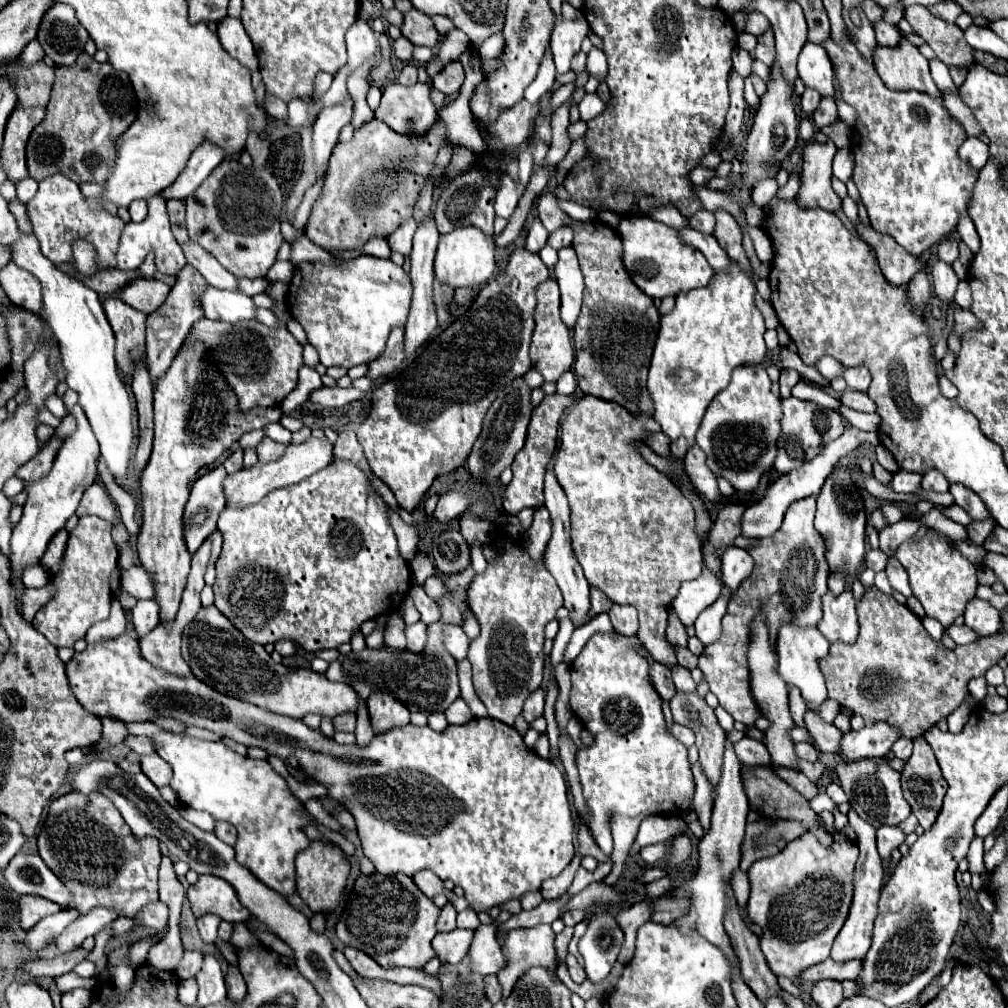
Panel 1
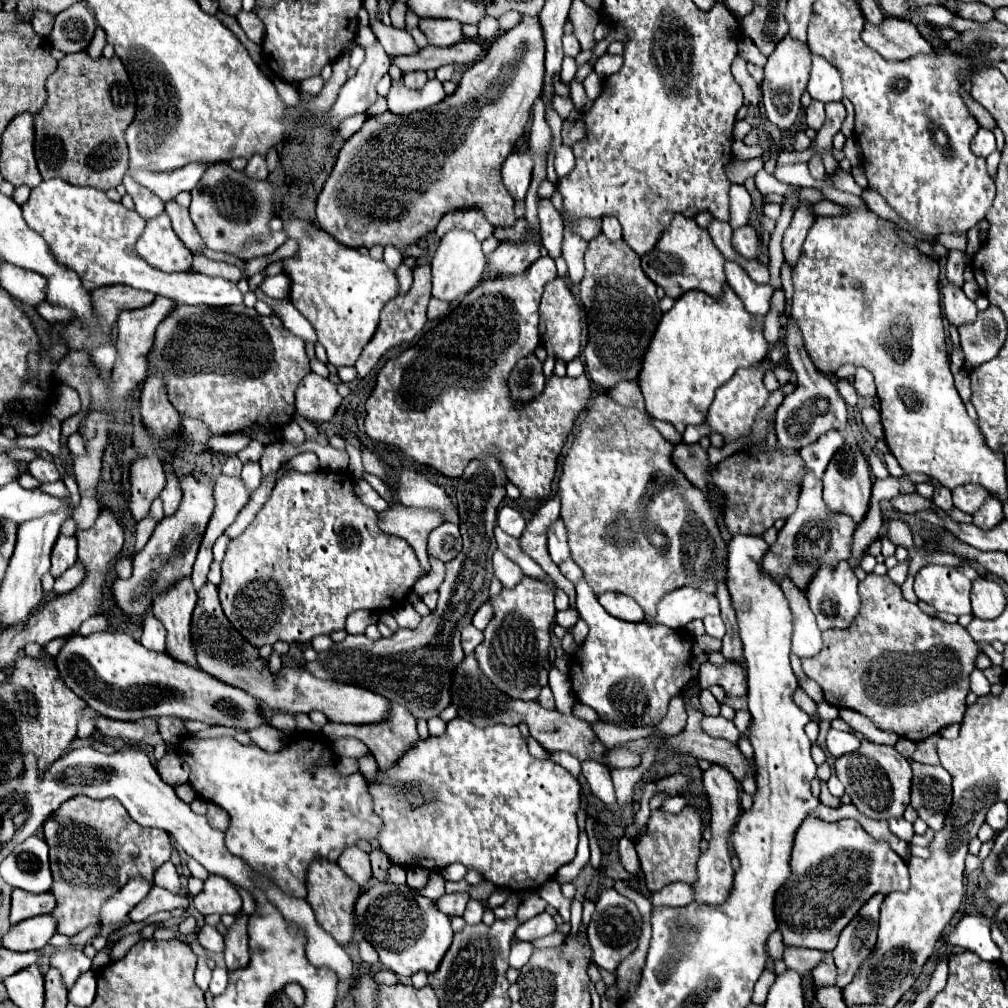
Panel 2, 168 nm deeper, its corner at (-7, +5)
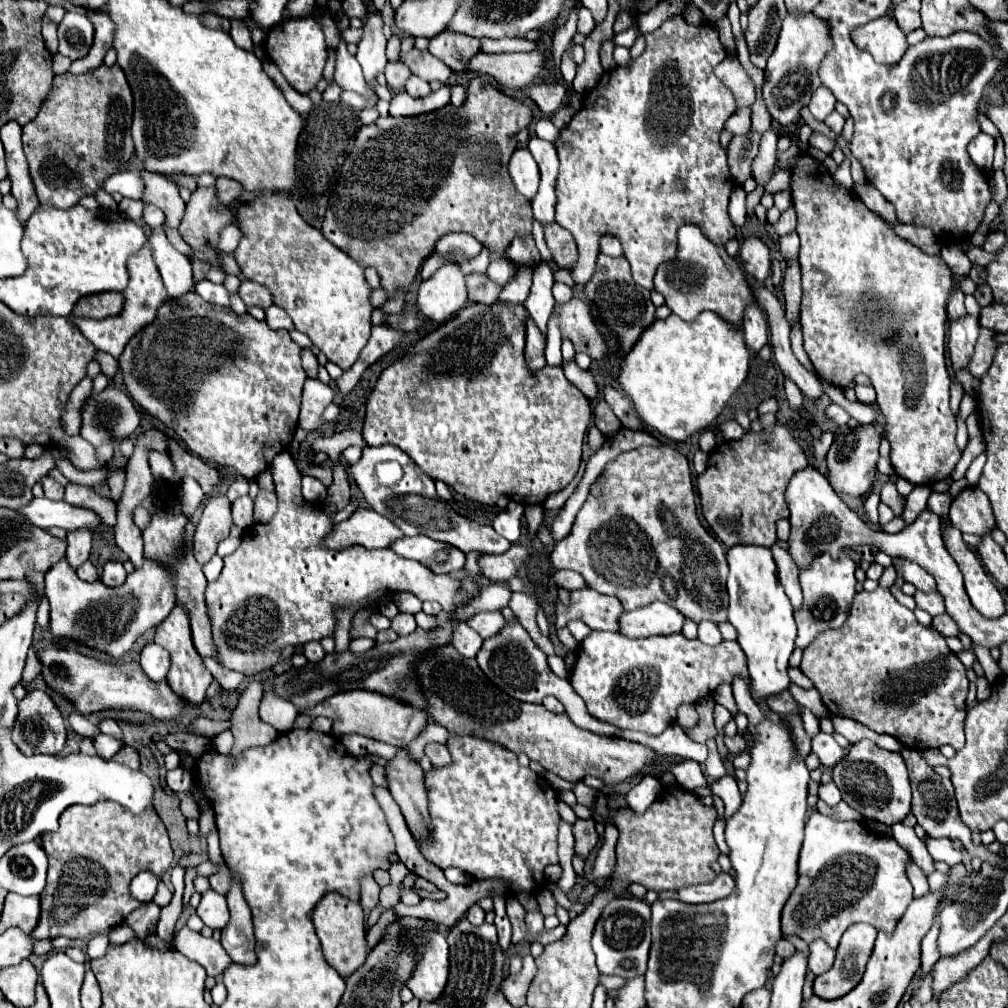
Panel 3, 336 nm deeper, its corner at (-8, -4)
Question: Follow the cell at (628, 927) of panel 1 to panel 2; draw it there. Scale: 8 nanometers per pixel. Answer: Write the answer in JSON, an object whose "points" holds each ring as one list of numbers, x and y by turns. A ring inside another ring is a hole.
{"points":[[673,882,667,884,663,890,651,896,653,906,687,906,693,902,693,886,687,882]]}

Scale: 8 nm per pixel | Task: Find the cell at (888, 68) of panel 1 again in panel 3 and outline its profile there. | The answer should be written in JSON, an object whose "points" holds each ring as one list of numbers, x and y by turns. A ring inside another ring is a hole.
{"points":[[890,15,856,27,852,31,852,41,858,49,866,49,868,53,872,53,876,63,882,65,896,65,910,47,906,41,906,33]]}

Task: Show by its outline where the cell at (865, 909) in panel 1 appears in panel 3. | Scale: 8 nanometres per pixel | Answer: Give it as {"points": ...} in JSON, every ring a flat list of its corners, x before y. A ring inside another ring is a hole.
{"points":[[856,923,842,935,832,969,814,979,814,993,822,999,838,999,854,989,872,955,876,929,868,923]]}

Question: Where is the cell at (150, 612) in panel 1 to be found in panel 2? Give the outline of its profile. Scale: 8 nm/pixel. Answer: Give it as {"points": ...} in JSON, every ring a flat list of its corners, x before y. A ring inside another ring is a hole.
{"points":[[147,614,143,620,141,644,153,652,165,652,165,628,159,624,159,620,155,620,153,614]]}

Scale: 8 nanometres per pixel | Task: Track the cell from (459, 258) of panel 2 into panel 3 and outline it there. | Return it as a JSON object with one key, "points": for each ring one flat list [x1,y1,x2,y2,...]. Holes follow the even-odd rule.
{"points":[[444,263,418,289,418,311,426,321,444,323,468,301,466,275,458,263]]}

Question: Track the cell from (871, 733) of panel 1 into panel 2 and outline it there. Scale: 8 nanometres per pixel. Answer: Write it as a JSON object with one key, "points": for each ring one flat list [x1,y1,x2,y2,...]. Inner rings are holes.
{"points":[[829,730,827,732,827,742,825,742,825,746,827,746,827,750,835,756,835,758,839,758,839,756,843,756,843,754,847,754,847,752,855,752,857,748,859,748,859,740,853,736,853,734,849,734,849,732,839,732,839,730]]}

